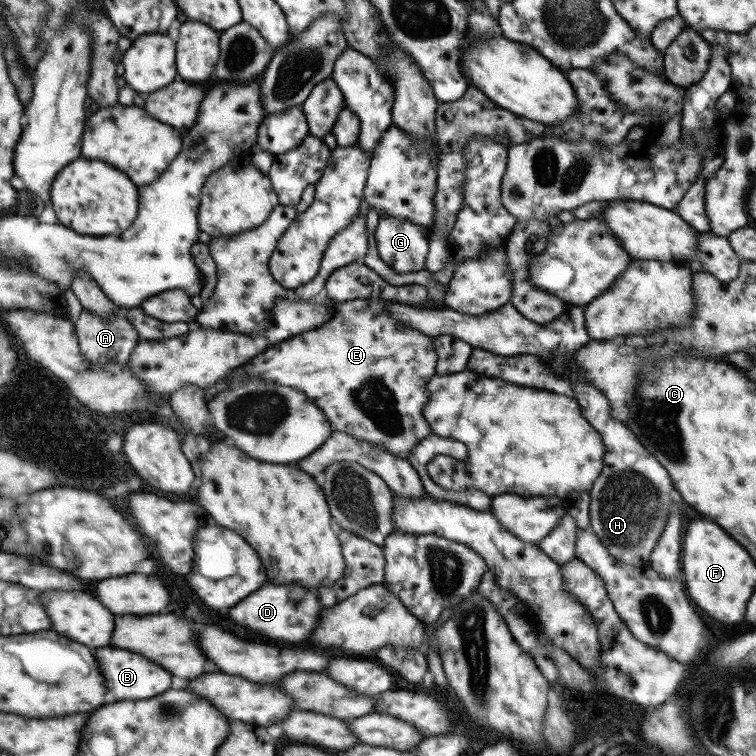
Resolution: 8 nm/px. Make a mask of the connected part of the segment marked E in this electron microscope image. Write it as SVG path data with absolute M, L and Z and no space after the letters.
M353 299L351 302L337 303L335 307L337 310L335 310L335 314L333 314L331 320L325 321L321 326L309 330L309 332L305 332L305 334L296 334L293 338L289 338L289 340L272 344L271 348L262 350L260 354L257 354L257 356L243 364L243 366L230 372L230 374L227 374L226 378L215 383L213 387L207 388L204 395L205 404L216 392L222 391L227 387L241 386L243 382L249 380L249 377L259 376L259 380L269 380L276 385L285 387L291 386L291 388L305 393L305 396L308 396L310 399L313 398L320 411L326 416L326 421L329 423L329 427L331 427L332 431L344 432L357 440L365 440L370 442L370 444L379 444L383 450L390 452L393 456L396 456L396 458L407 459L412 453L413 447L430 433L429 426L422 415L422 406L425 404L426 398L428 397L425 384L427 384L428 378L431 378L433 373L436 372L435 364L437 364L437 355L435 355L431 342L432 337L425 336L422 332L410 326L405 326L398 322L398 320L394 320L388 313L388 310L386 310L384 304L385 301L379 299Z

